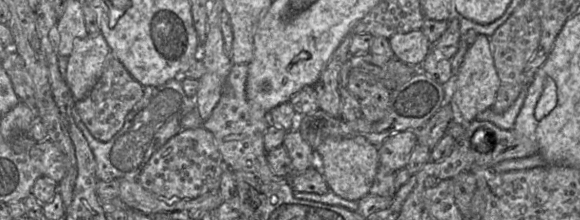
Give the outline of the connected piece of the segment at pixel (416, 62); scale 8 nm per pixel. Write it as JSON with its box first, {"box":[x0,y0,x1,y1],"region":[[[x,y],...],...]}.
{"box":[389,30,432,67],"region":[[[422,30],[397,33],[389,38],[389,43],[395,58],[414,67],[420,67],[432,49]]]}

